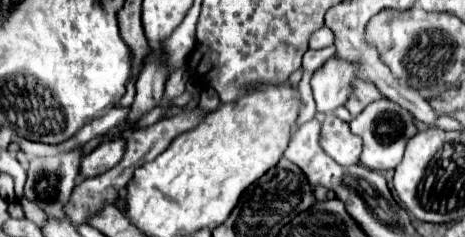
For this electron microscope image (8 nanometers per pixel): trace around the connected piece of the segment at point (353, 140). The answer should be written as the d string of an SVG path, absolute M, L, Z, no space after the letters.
M327 116L321 128L321 148L341 166L359 164L361 138L349 130L349 124L337 116Z

